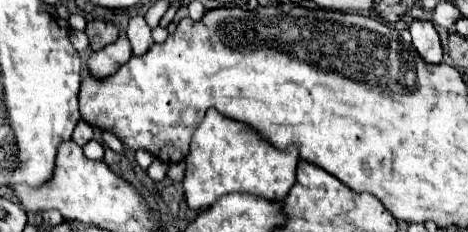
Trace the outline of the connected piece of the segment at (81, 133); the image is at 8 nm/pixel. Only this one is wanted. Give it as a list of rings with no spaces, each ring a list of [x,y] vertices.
[[[79,121],[77,125],[75,125],[75,131],[73,131],[73,141],[79,145],[79,147],[83,147],[87,141],[91,141],[93,139],[93,127],[91,125],[87,125],[85,121]]]

